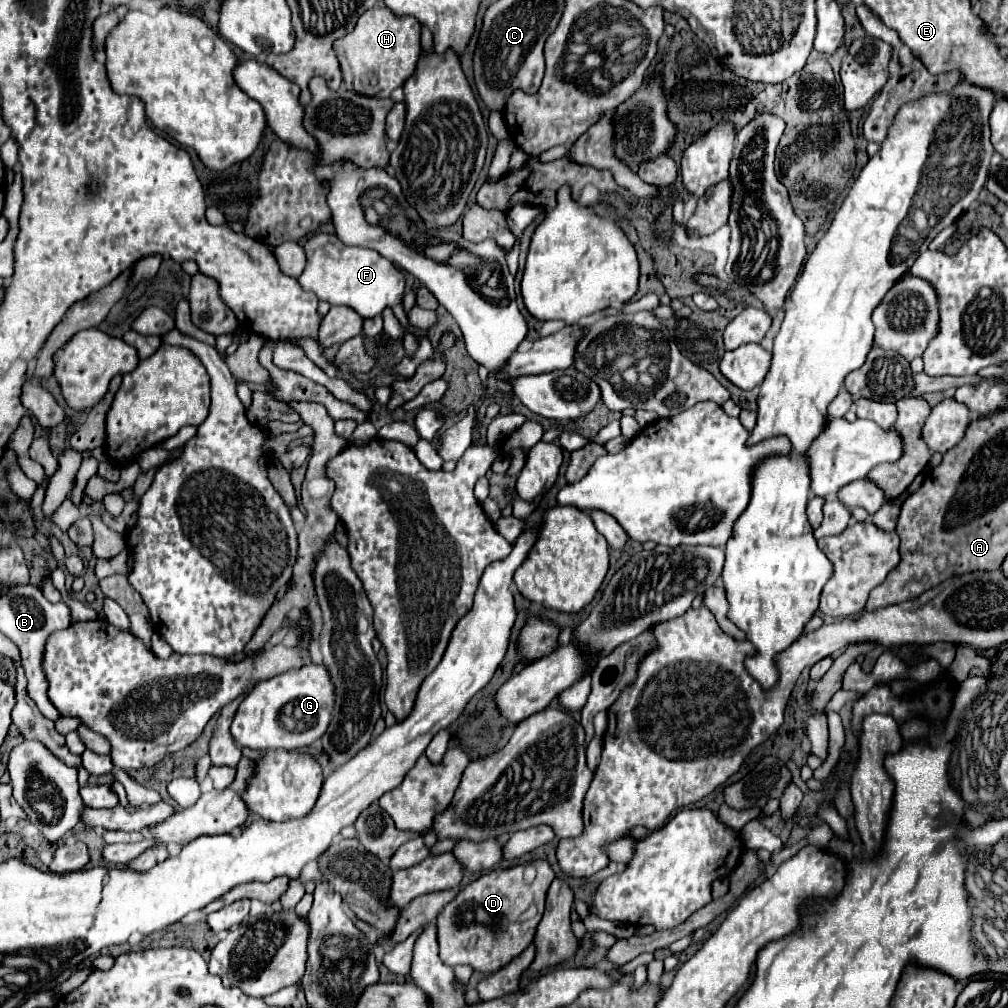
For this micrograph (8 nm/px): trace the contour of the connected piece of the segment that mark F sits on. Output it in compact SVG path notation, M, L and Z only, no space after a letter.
M315 233L307 239L303 249L307 253L307 267L301 273L299 283L305 291L315 293L319 299L329 301L331 305L347 305L365 319L379 315L385 307L391 307L402 326L405 329L410 326L407 313L401 309L405 277L389 259L381 257L373 249L343 245L331 233Z

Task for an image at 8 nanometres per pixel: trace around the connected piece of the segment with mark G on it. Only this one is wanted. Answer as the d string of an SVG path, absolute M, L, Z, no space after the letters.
M303 665L301 669L291 669L273 679L257 683L249 695L241 701L233 723L231 735L237 745L267 751L267 749L297 749L313 745L325 735L333 713L333 681L329 681L329 671L323 665Z

